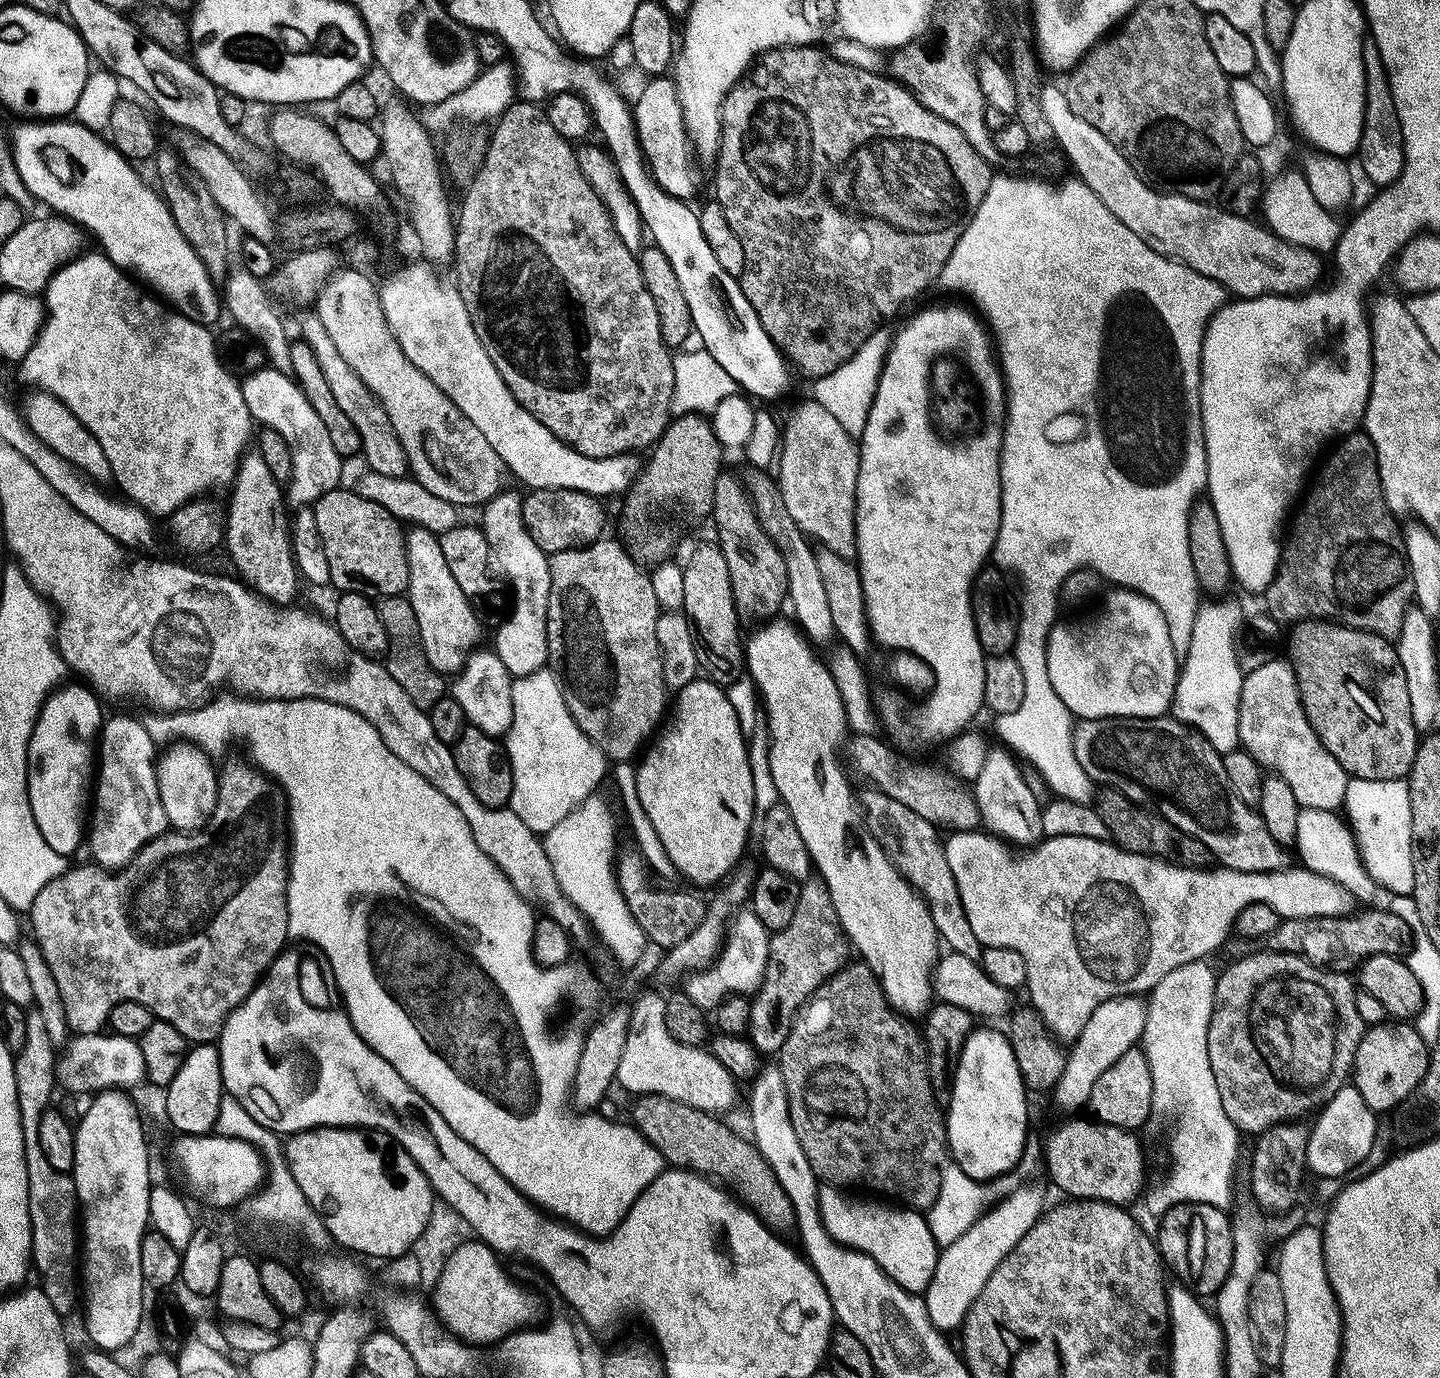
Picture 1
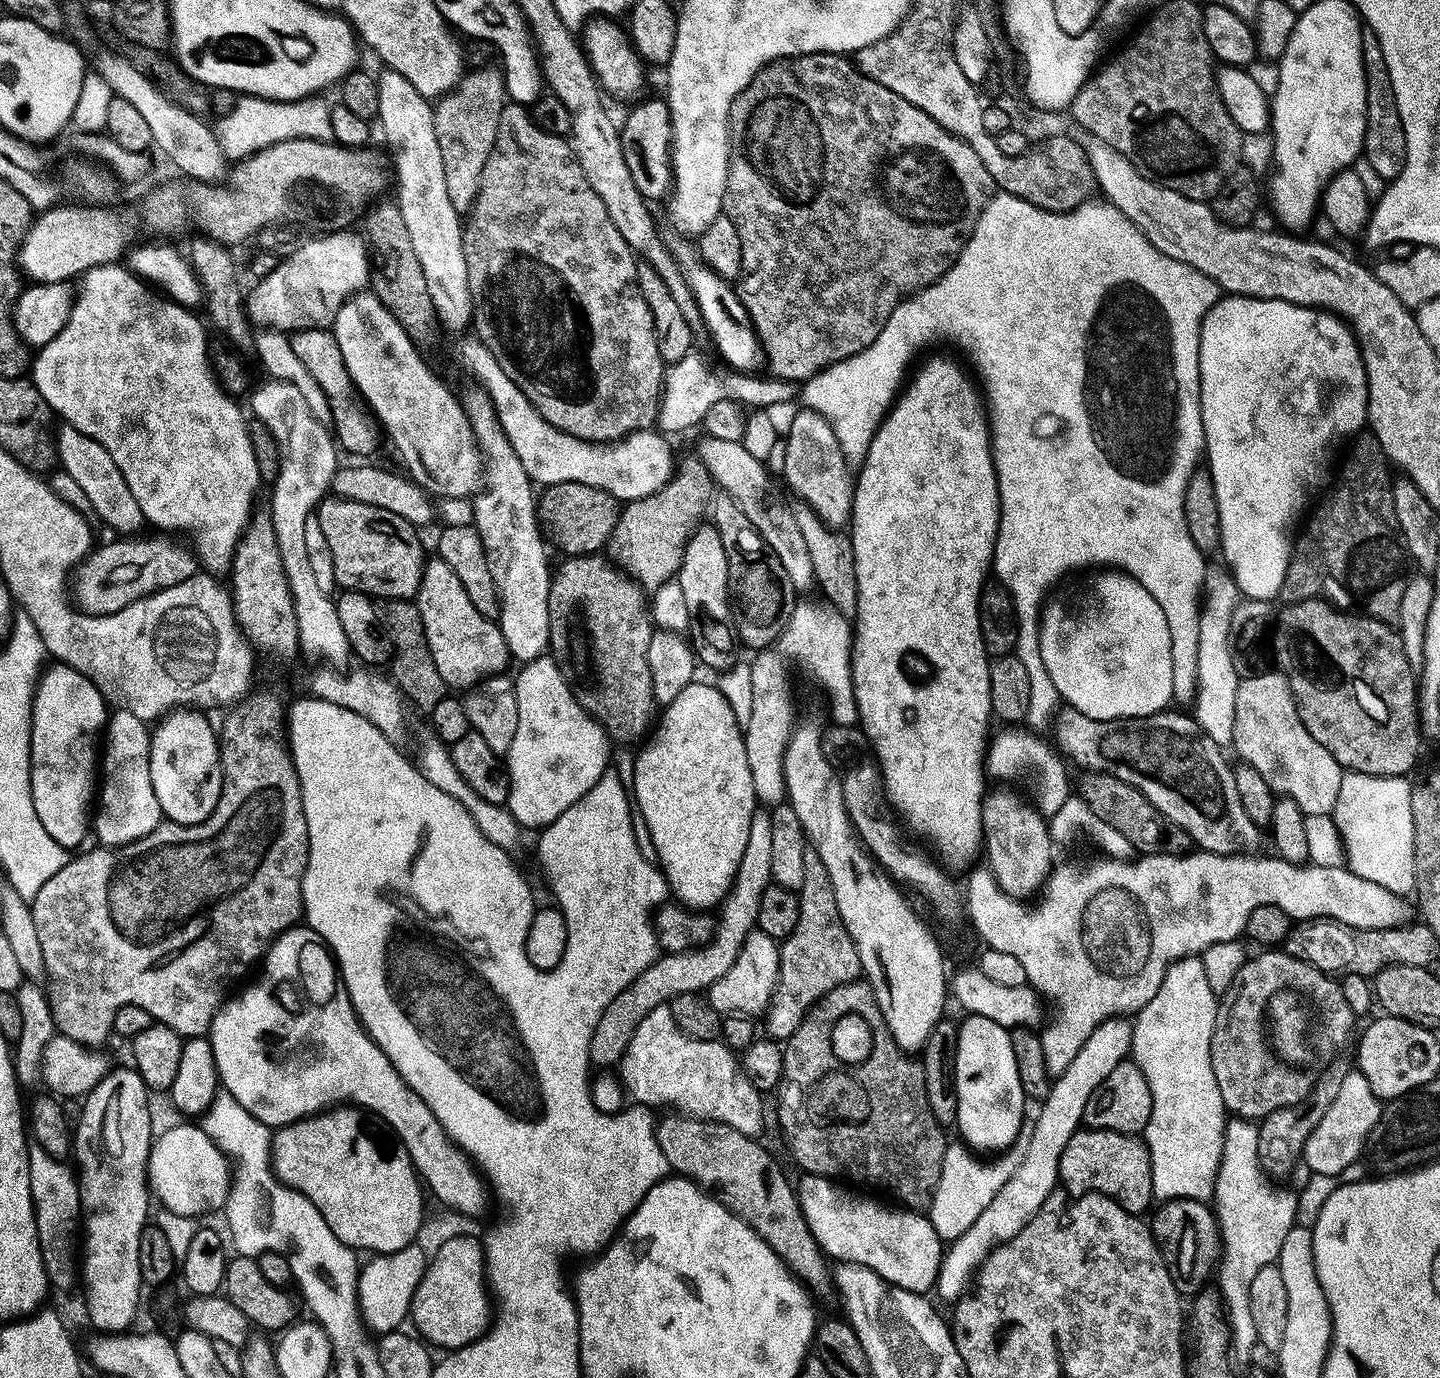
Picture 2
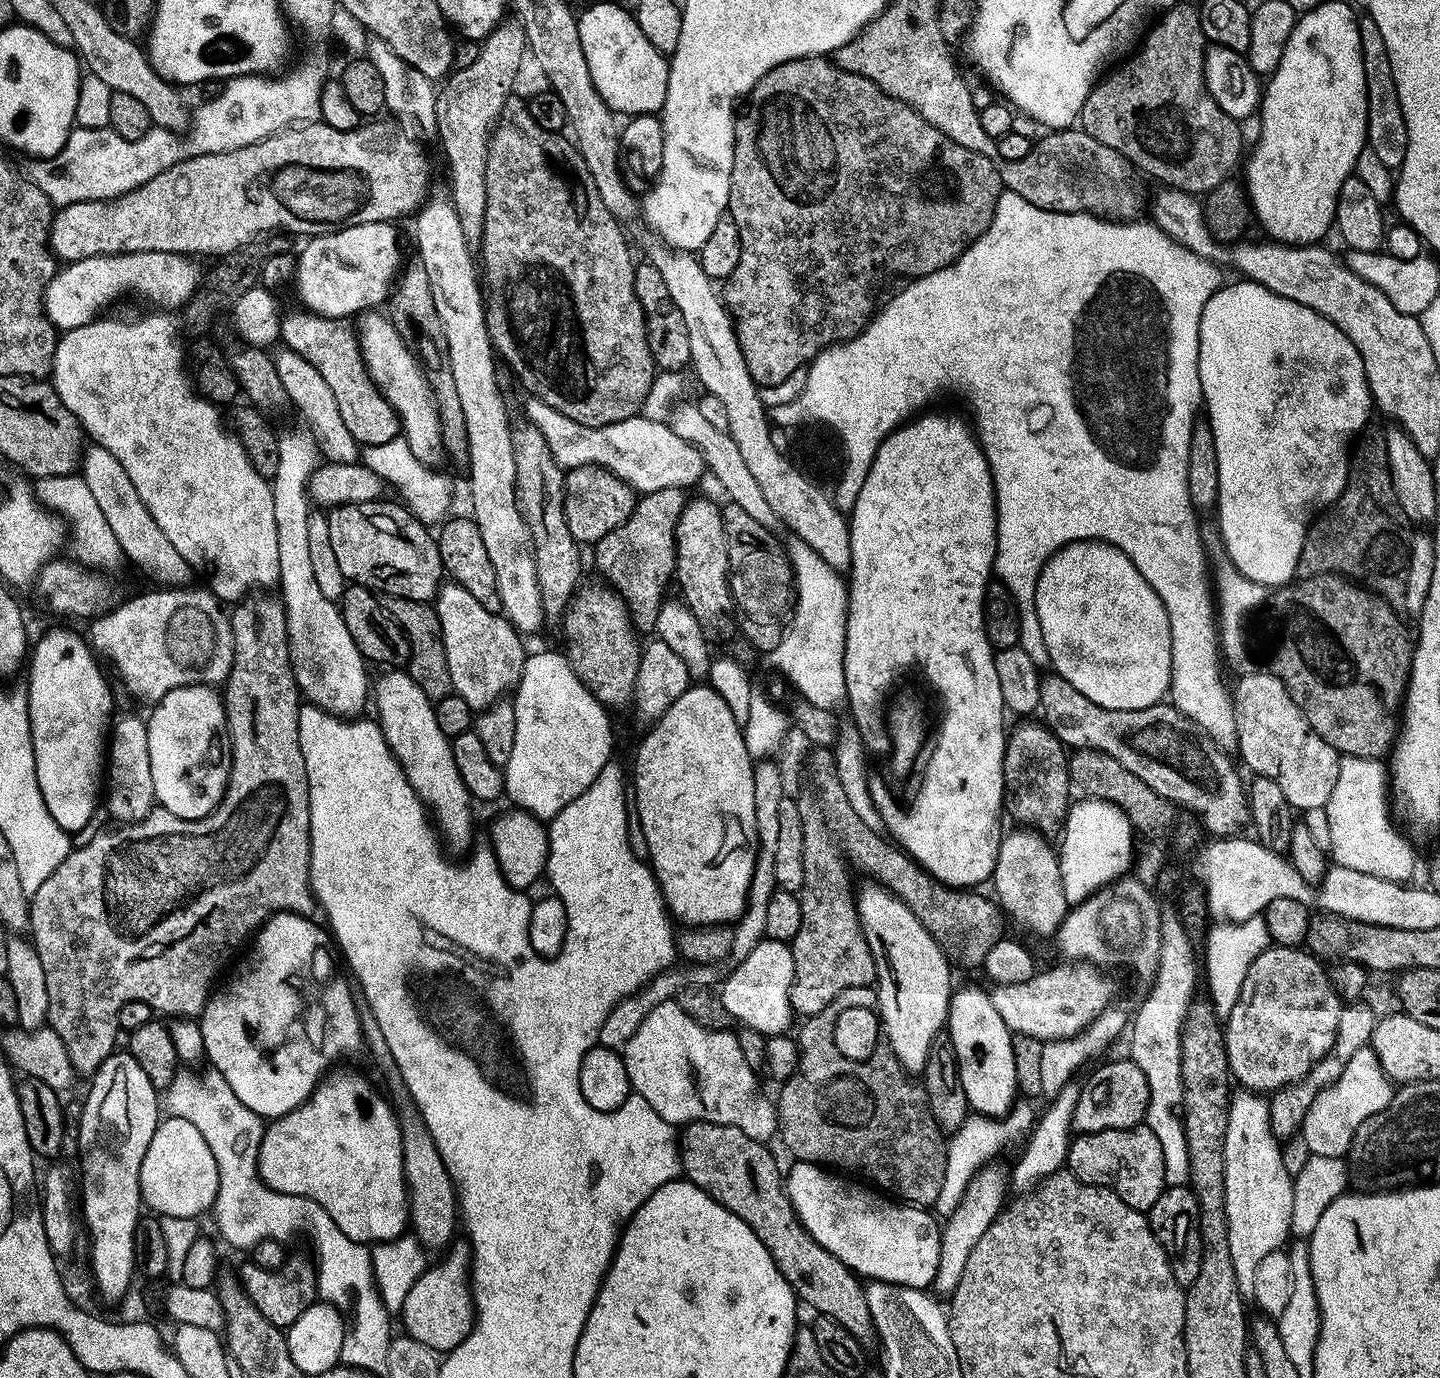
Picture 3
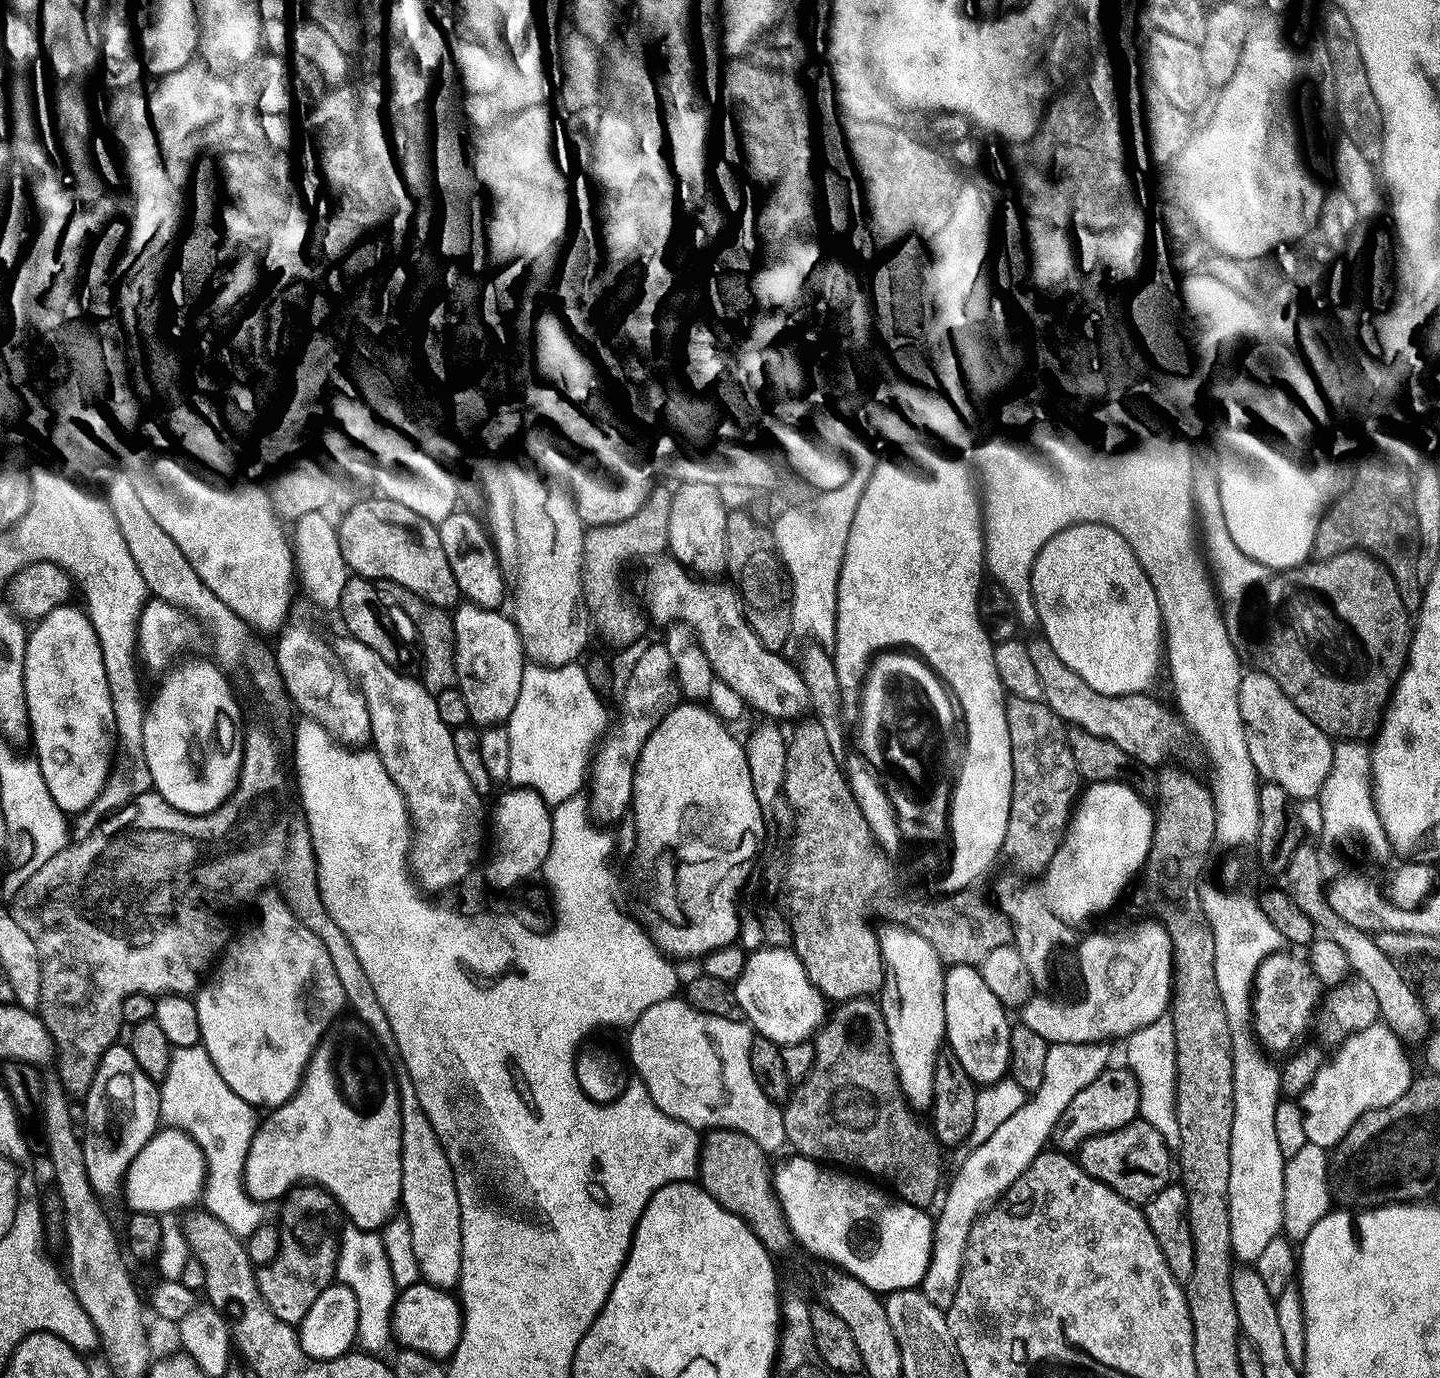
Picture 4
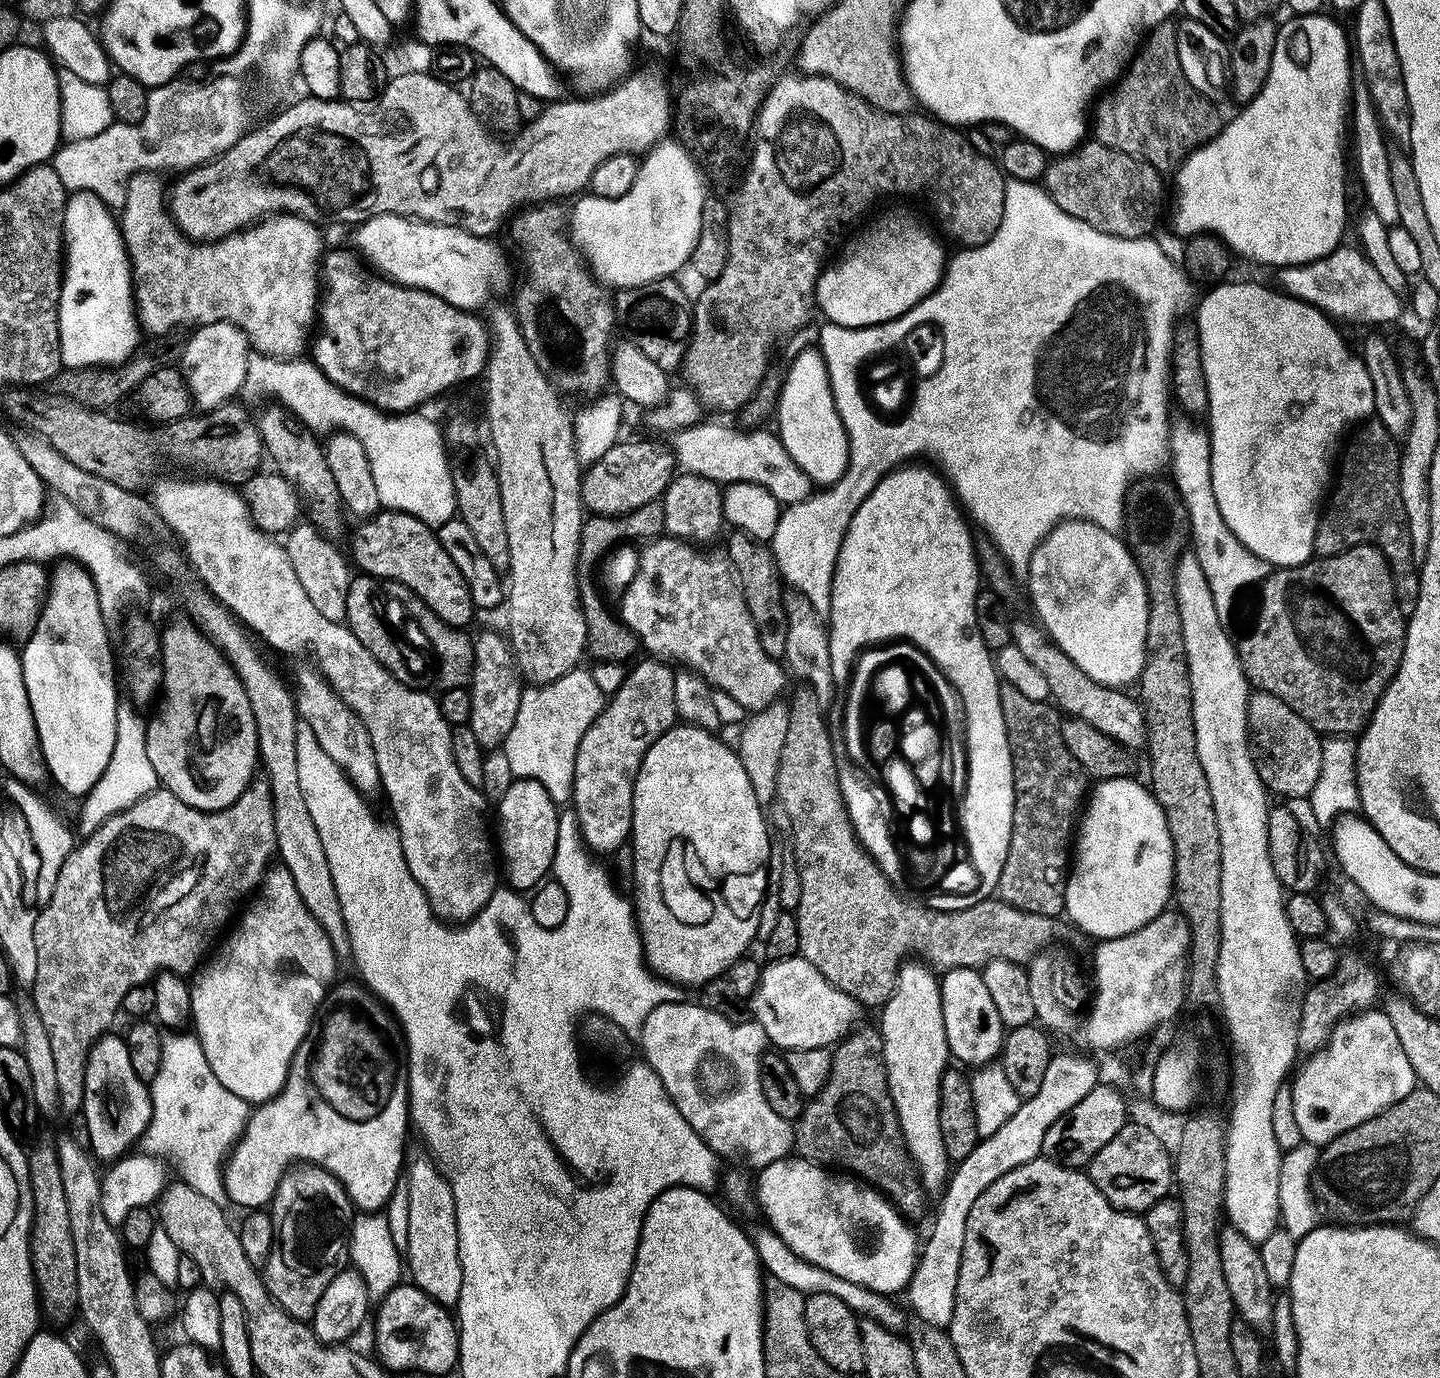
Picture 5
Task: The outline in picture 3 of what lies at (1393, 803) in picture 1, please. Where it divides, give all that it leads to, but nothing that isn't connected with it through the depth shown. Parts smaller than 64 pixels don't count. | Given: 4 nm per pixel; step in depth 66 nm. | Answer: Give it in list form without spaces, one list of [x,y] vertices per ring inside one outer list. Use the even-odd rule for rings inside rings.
[[[1341,756],[1338,780],[1323,807],[1326,822],[1330,824],[1330,860],[1341,868],[1374,874],[1374,878],[1408,882],[1416,868],[1416,852],[1392,825],[1392,816],[1388,813],[1390,776],[1382,765],[1380,760]]]

